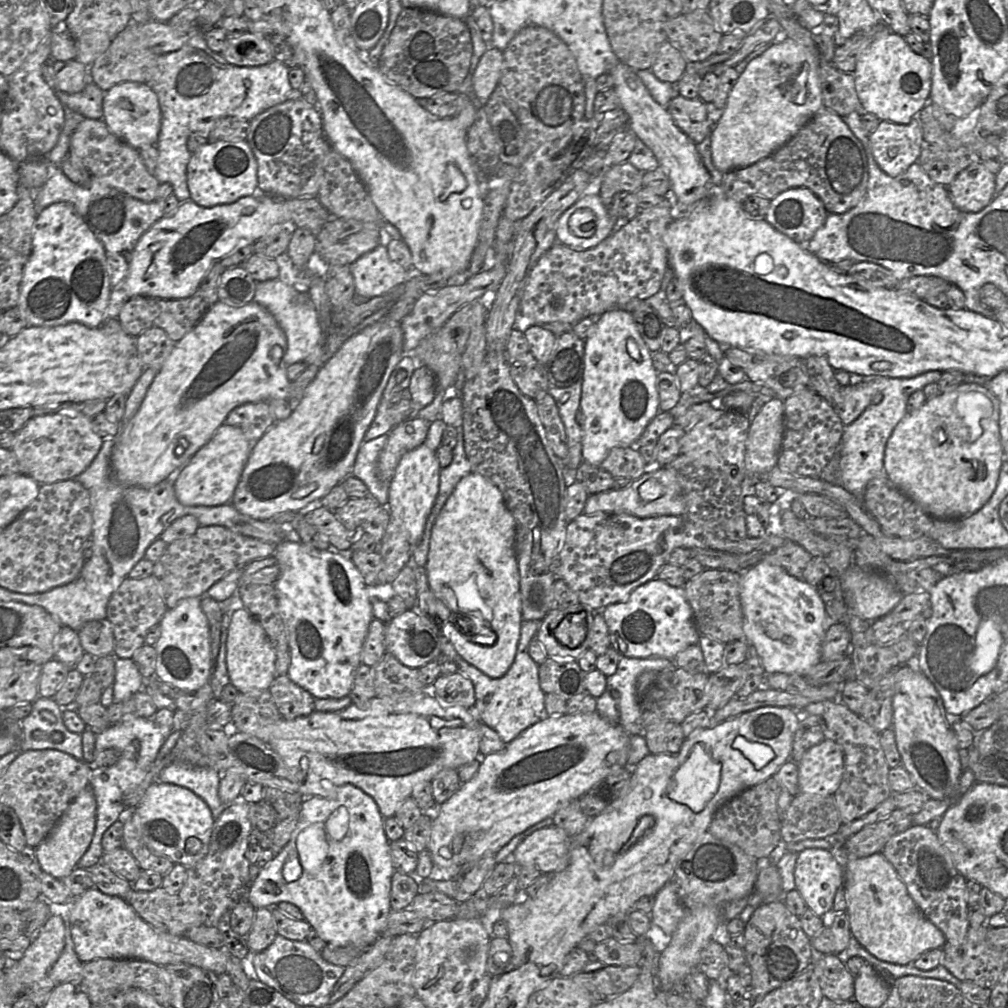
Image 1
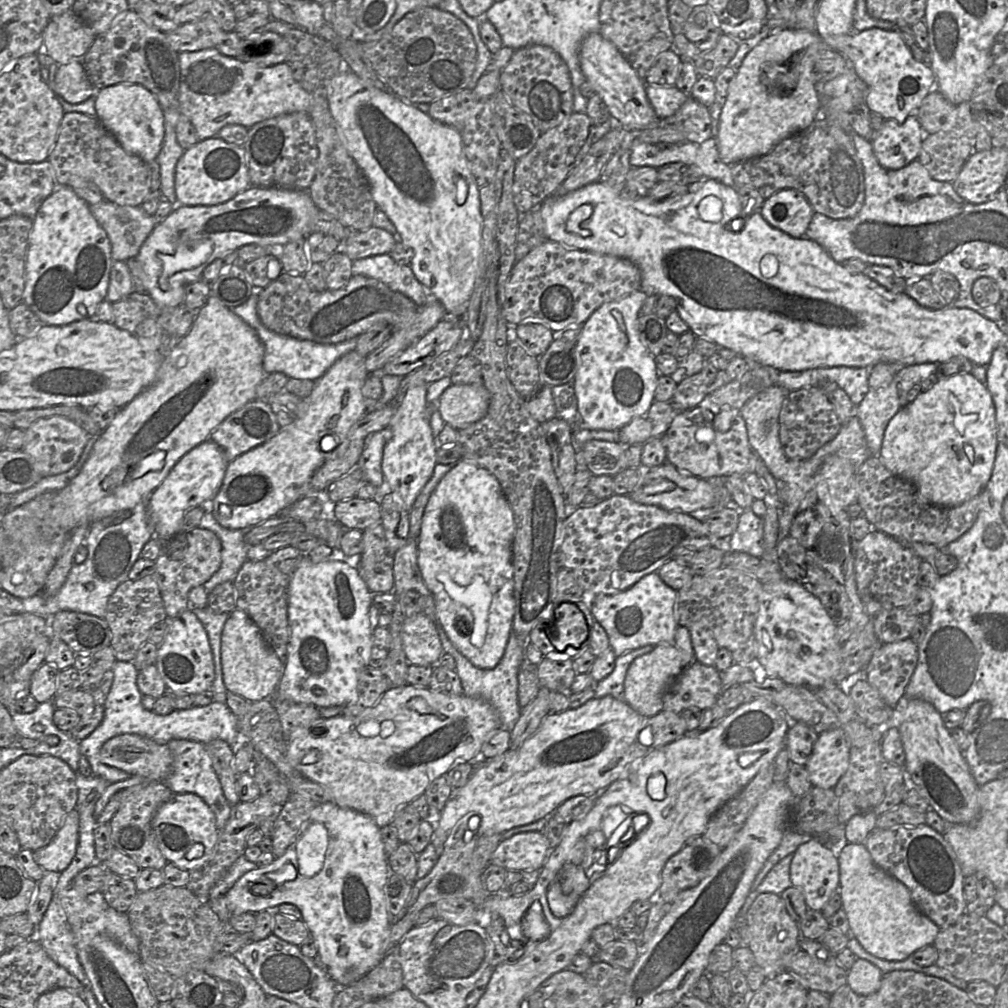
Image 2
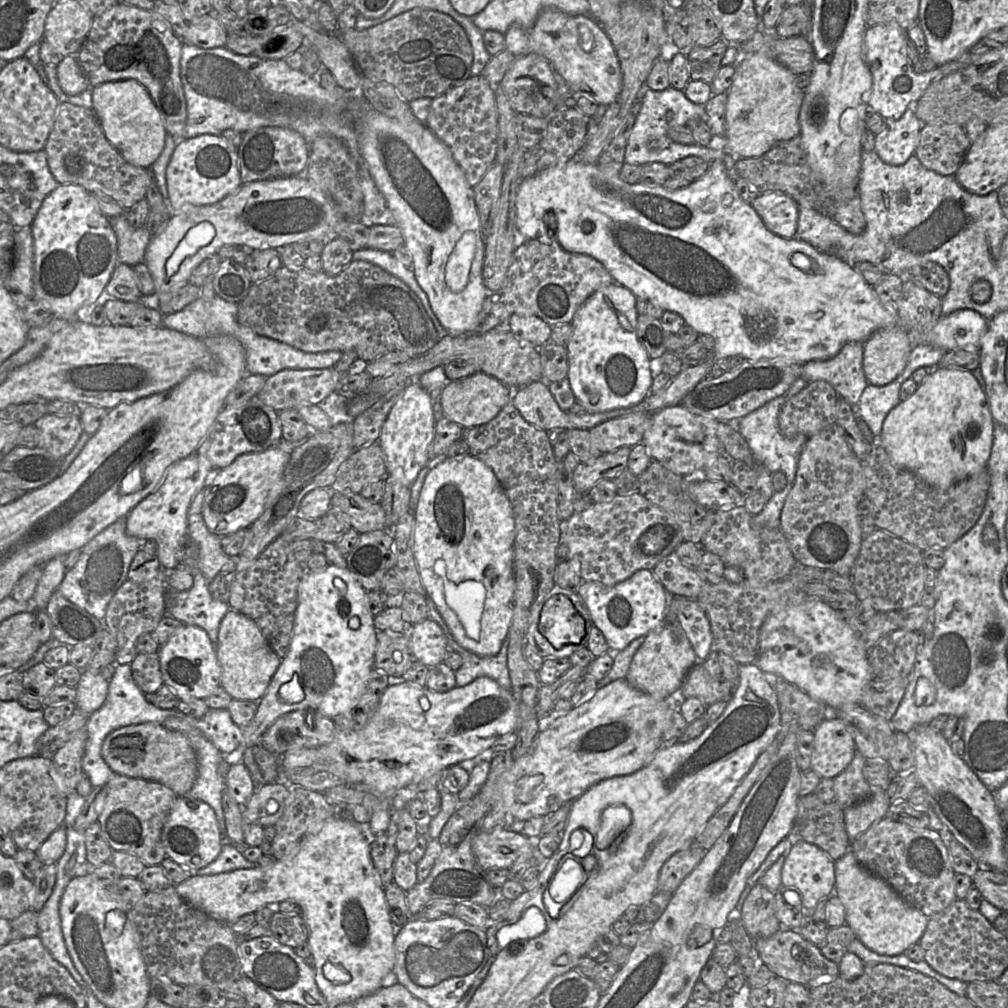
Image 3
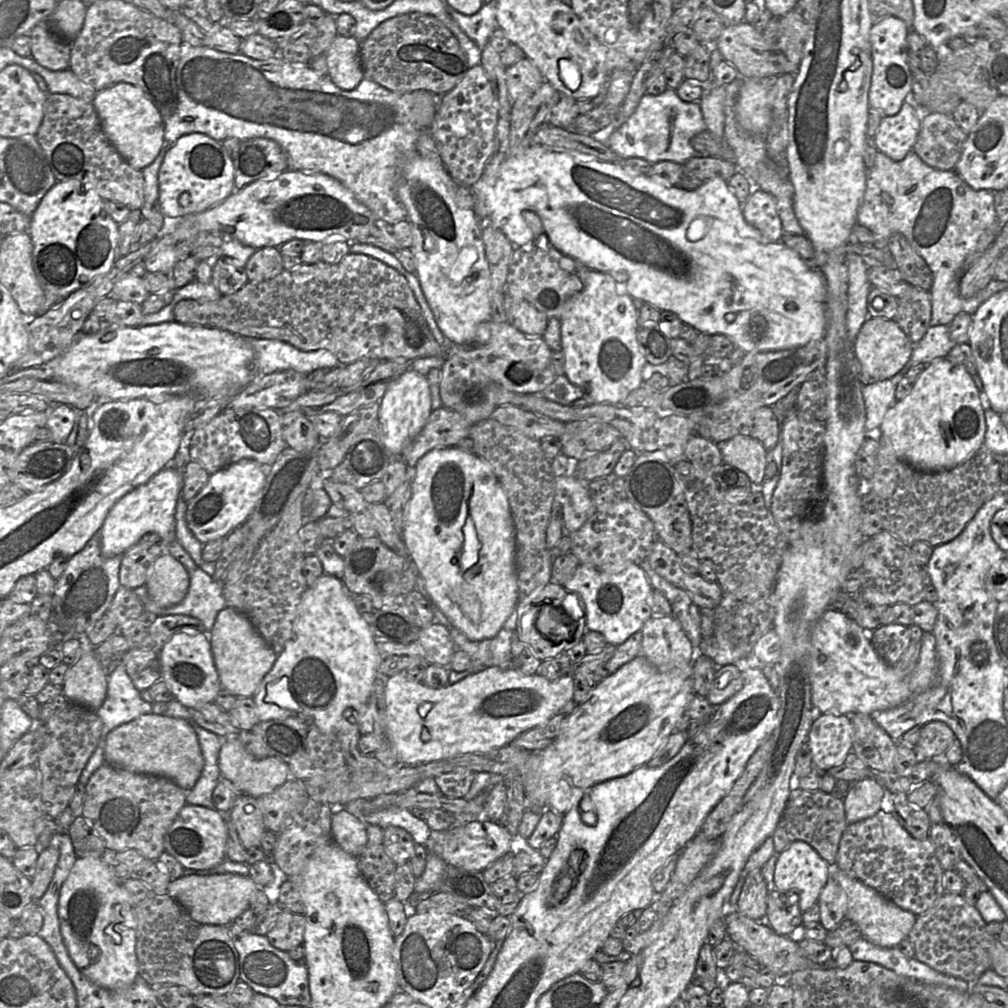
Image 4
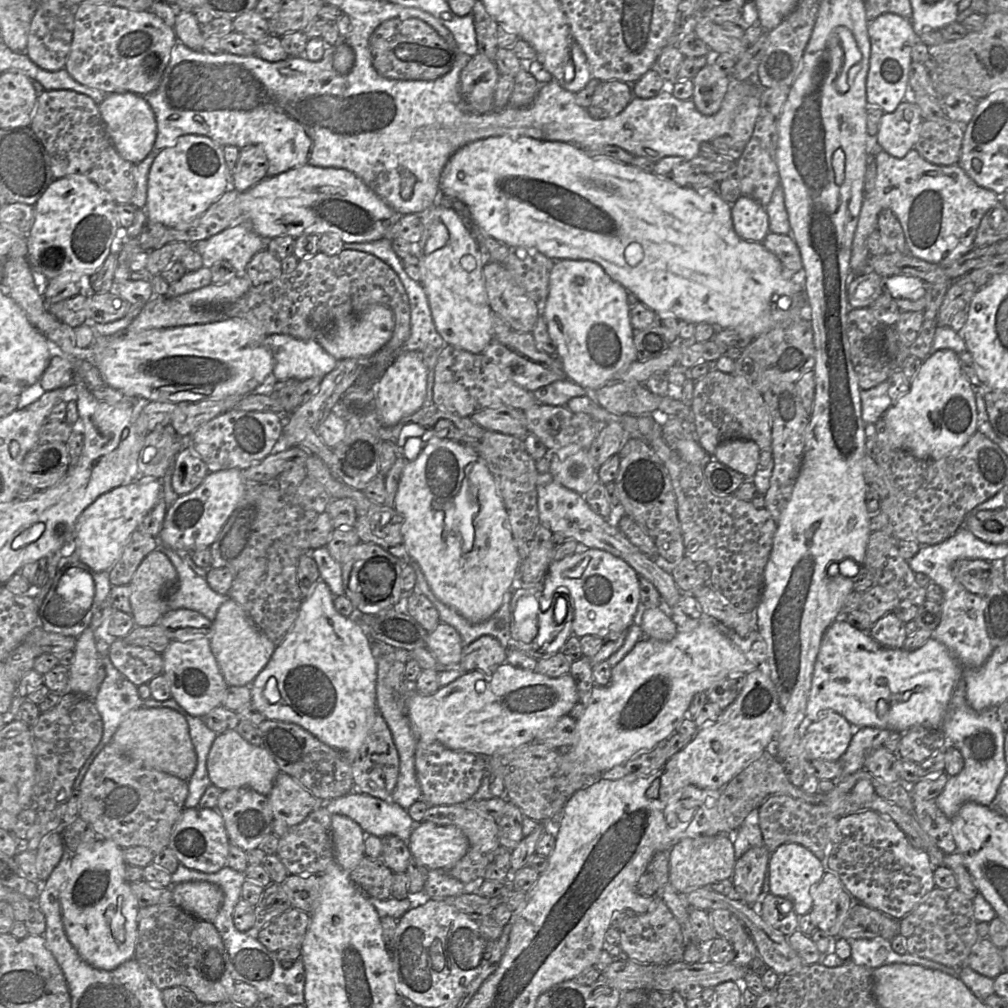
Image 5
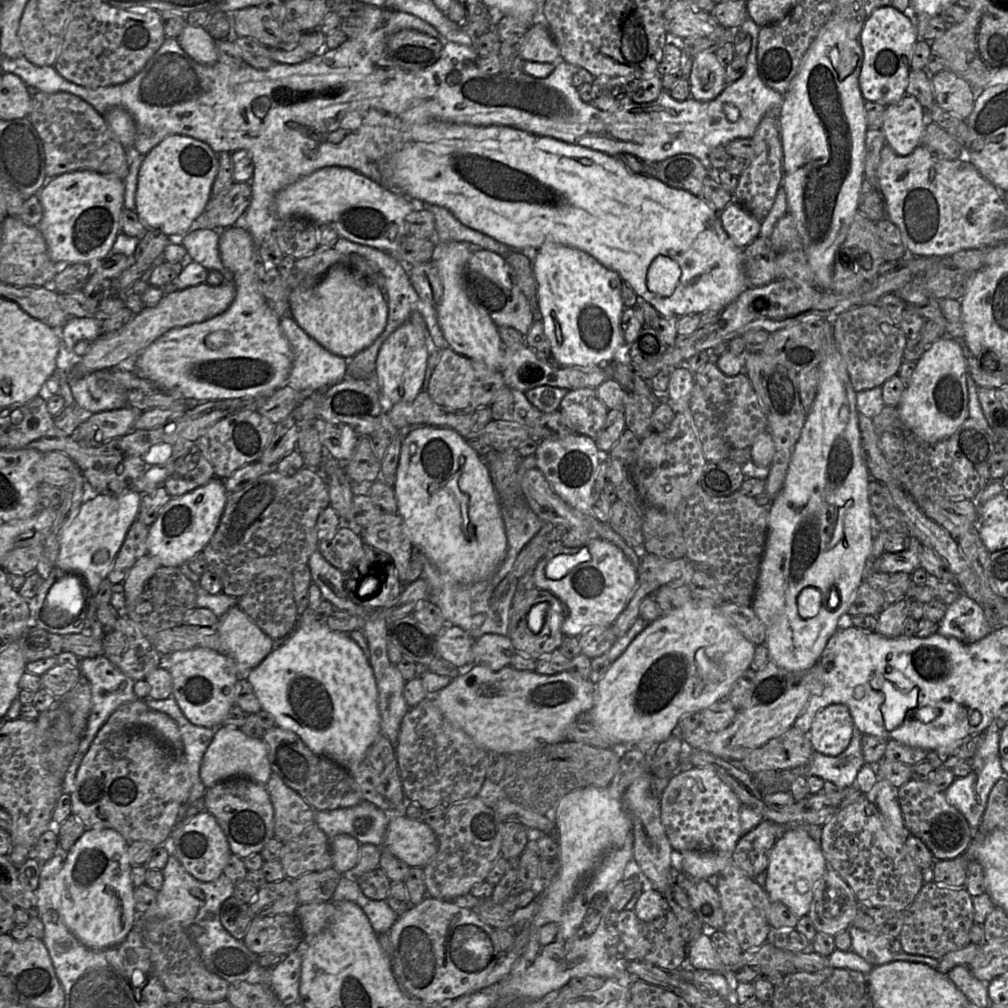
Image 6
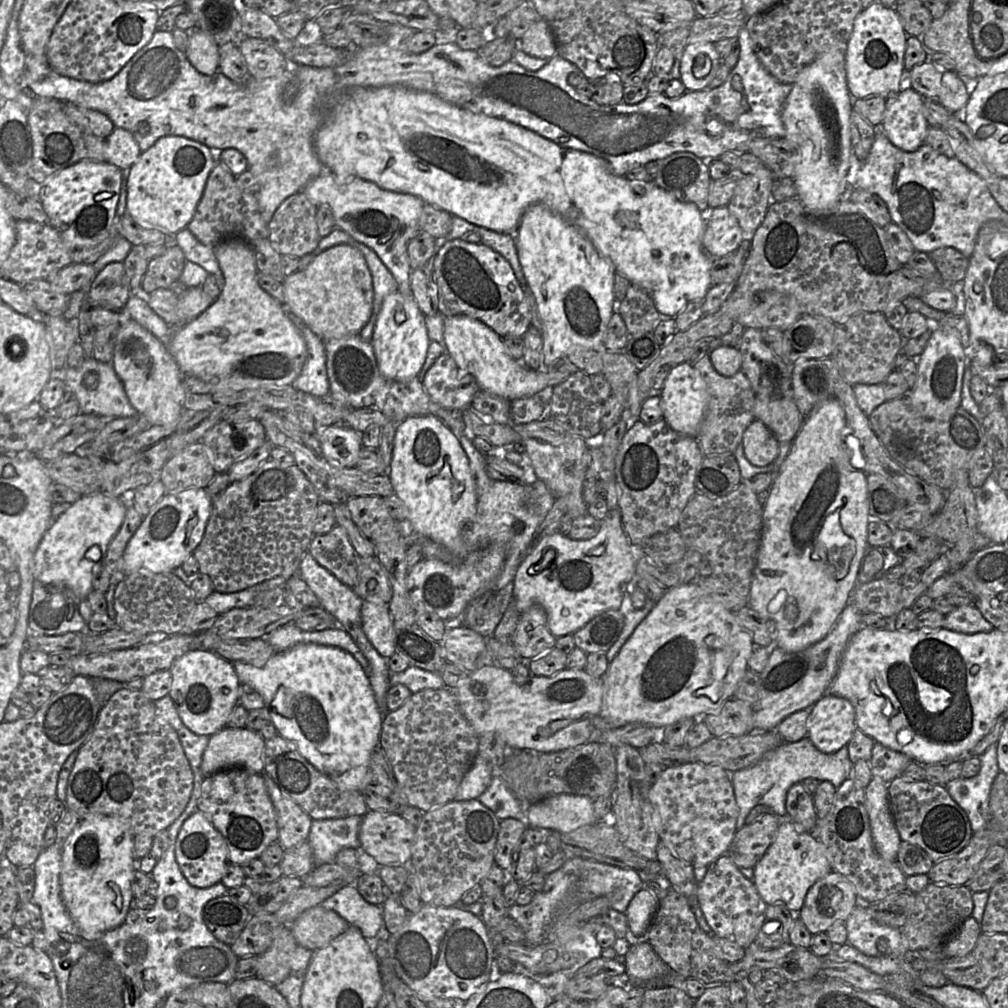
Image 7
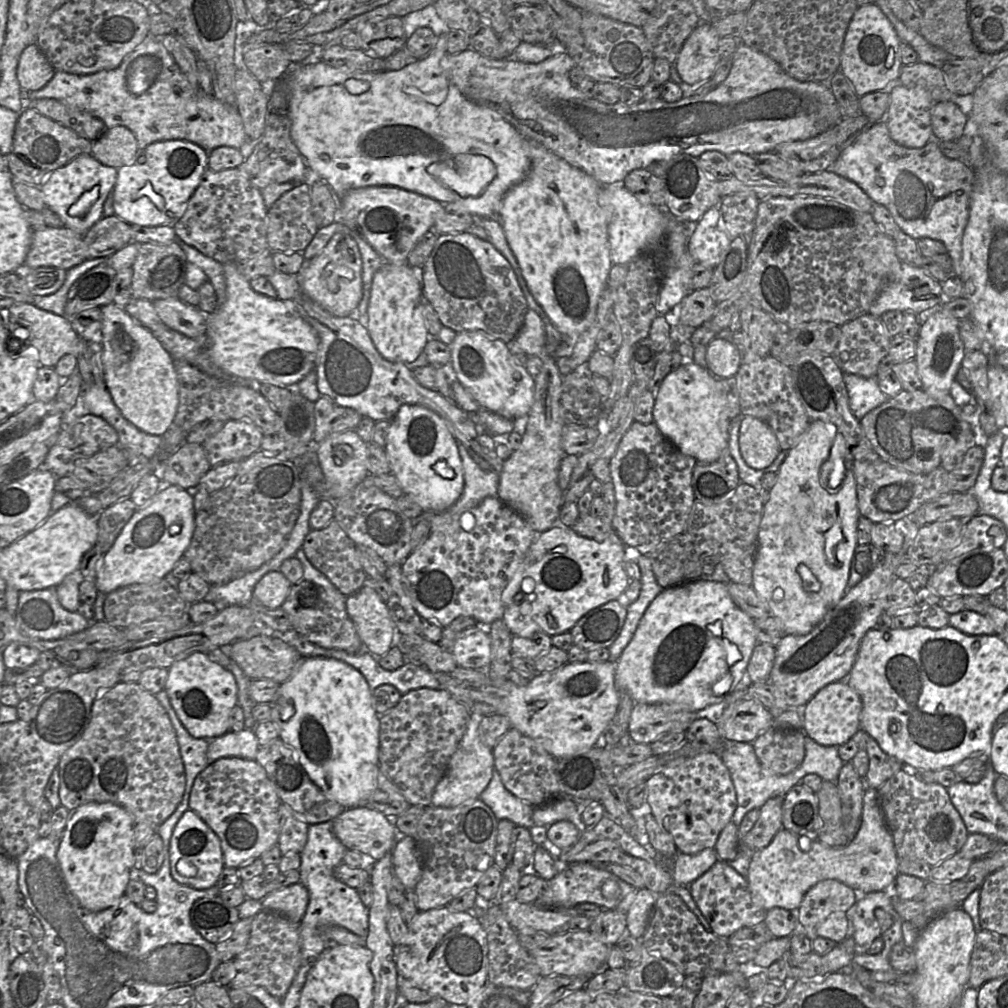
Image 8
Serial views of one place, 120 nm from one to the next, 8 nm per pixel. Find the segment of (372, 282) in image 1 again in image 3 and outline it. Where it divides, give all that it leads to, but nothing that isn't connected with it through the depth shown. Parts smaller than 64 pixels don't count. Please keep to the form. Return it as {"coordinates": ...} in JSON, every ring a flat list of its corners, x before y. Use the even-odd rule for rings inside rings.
{"coordinates":[[366,248,353,252,353,260,362,260,370,262,393,276,399,278,418,296,421,300,428,316,432,320,440,339,446,337,448,333,442,326,441,322,434,313,427,294,418,284,414,272,412,269,408,269,403,266,391,252,375,250,371,248]]}

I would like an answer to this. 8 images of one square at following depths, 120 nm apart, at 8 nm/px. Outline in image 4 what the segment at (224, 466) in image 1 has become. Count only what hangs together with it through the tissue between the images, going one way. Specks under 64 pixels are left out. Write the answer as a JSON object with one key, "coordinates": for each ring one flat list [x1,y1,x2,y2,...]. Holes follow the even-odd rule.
{"coordinates":[[164,468,147,483,119,499,109,511,99,532,101,554,105,558,123,555,147,533,159,534,164,546,176,540,175,510,182,492,183,476,176,468]]}

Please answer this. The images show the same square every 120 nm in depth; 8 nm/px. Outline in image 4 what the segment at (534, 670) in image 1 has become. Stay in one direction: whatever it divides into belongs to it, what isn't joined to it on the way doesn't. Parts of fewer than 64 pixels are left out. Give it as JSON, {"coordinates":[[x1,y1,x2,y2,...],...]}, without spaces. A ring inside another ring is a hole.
{"coordinates":[[417,575,415,590,419,591,431,605,435,616,434,623,444,625,450,631,457,650,466,652,472,659,472,666,469,669,463,672,450,670,449,684,454,684,470,674,477,673,489,667,496,666,503,670,512,667,511,643,516,627,516,613,513,613,509,617,504,627,494,638,473,641,456,628,438,608,426,589,423,577,420,575]]}

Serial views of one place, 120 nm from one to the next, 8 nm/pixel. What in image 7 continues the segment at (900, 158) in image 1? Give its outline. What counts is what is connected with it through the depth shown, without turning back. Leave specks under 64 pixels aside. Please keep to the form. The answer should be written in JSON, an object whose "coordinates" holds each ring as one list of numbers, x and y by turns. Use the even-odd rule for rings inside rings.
{"coordinates":[[905,88,886,98,881,130,894,146,914,152,925,144,928,129,924,98,914,89]]}

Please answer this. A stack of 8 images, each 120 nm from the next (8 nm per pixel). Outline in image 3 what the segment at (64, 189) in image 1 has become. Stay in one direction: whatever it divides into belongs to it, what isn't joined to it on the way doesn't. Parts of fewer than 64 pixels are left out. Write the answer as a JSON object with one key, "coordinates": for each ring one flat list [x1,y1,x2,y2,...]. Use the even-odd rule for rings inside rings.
{"coordinates":[[126,212,109,219,117,238,118,263,125,263,131,267,144,263,145,252,152,238,148,230,144,226,132,227]]}

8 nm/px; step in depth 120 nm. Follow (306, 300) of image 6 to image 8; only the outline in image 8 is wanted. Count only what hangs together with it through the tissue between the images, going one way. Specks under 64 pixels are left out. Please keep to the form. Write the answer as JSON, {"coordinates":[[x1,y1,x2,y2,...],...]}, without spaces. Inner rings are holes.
{"coordinates":[[351,231,336,232,319,255,304,262,296,276,304,292,337,317,353,316,363,296,362,257]]}

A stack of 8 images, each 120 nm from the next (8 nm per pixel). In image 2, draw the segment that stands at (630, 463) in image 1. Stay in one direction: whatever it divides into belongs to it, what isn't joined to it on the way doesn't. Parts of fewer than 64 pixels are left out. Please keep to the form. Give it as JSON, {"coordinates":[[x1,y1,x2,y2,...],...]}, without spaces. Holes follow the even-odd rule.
{"coordinates":[[591,439,582,444,585,464,593,476,609,475,614,477,627,469,625,450,630,445]]}

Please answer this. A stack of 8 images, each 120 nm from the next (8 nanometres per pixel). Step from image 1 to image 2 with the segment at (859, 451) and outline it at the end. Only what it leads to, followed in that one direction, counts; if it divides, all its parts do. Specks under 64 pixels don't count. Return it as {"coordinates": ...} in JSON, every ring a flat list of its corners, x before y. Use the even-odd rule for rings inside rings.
{"coordinates":[[936,363,904,365,899,369,891,383,886,388,870,388,860,404,855,406,854,416,858,418,864,431,871,456,879,455,887,424,900,409,908,404,907,393,909,390,915,384,920,384,922,380,931,374,936,373,937,367,938,364]]}

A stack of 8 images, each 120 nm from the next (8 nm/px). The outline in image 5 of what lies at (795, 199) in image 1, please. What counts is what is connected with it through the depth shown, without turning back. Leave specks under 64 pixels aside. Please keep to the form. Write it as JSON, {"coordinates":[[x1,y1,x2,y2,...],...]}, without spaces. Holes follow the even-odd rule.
{"coordinates":[[740,196,731,205,731,214,735,232,744,240,761,243,770,232,766,208,750,197]]}

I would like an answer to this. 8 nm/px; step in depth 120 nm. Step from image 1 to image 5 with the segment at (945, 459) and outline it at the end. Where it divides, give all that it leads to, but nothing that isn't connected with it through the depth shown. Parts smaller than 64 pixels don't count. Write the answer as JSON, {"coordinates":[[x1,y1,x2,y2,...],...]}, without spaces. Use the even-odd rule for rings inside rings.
{"coordinates":[[950,349,930,353,910,382,907,393,903,394,883,415,889,438,897,449,909,452,919,459,939,460,963,447,977,431,977,407,975,390,964,375,958,354]]}

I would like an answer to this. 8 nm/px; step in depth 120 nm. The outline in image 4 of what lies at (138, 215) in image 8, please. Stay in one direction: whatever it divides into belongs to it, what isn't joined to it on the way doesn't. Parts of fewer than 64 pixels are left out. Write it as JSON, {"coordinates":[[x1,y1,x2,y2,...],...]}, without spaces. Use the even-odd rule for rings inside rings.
{"coordinates":[[203,133,183,135,165,154,158,183,163,214,170,219,182,219,221,204,235,191,234,161,221,142]]}

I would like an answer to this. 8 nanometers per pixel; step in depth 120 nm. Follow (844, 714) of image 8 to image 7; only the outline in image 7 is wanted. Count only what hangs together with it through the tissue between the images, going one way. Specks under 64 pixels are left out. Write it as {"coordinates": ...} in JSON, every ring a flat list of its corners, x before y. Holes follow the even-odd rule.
{"coordinates":[[826,693,810,708,807,719,807,737,824,753,834,753,847,746,856,730,855,709,843,697]]}

